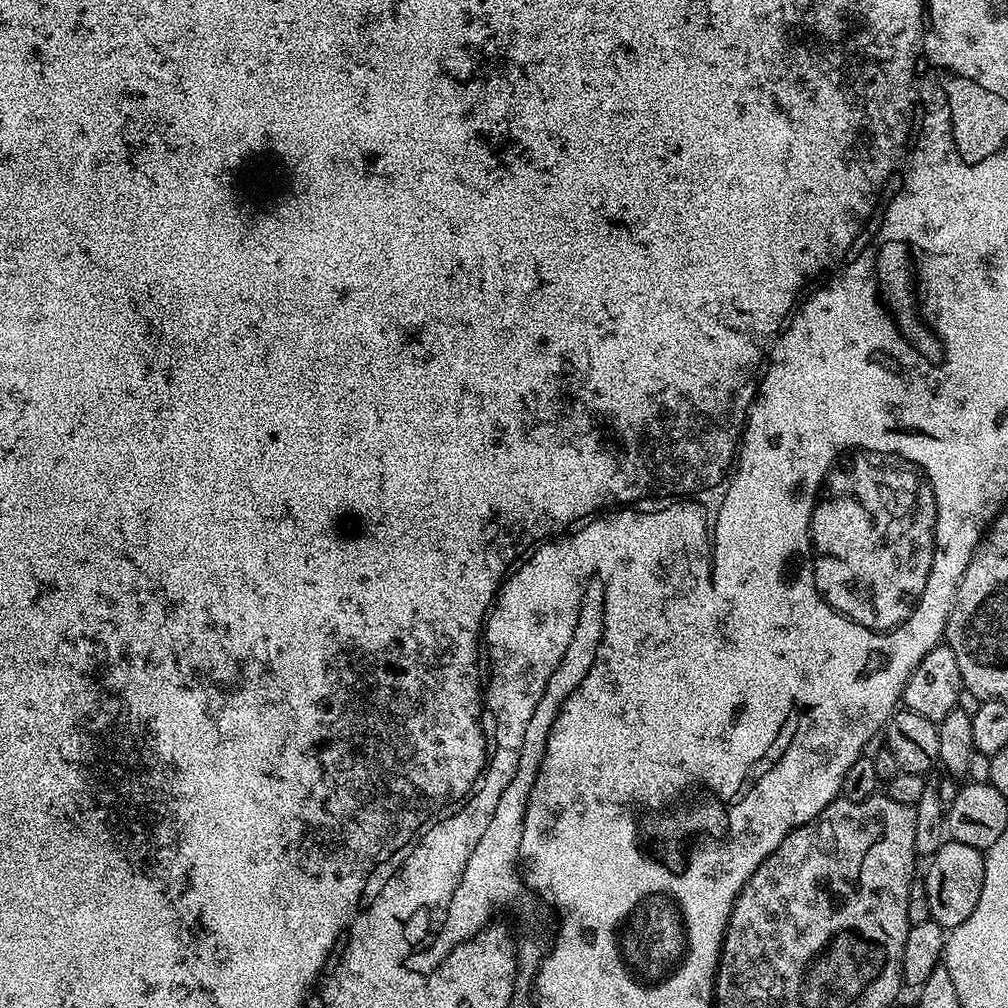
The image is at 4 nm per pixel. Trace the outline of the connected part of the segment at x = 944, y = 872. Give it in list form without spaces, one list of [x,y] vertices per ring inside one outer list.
[[[948,838],[927,861],[928,873],[923,873],[922,879],[926,886],[926,899],[930,902],[931,920],[938,922],[944,929],[962,926],[962,922],[974,914],[974,906],[978,906],[978,894],[982,894],[984,857],[985,853],[981,849]]]

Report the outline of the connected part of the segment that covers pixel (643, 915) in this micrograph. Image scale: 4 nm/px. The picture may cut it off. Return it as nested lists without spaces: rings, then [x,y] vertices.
[[[644,892],[644,896],[616,920],[616,964],[620,964],[628,980],[632,980],[632,985],[624,984],[624,980],[620,980],[622,973],[616,972],[616,993],[622,998],[634,998],[639,984],[648,988],[668,984],[668,979],[684,968],[688,948],[692,948],[692,944],[688,944],[688,916],[684,916],[684,904],[680,904],[672,892]]]

